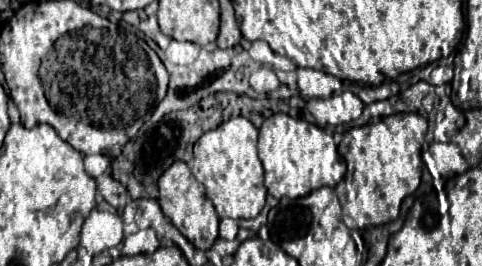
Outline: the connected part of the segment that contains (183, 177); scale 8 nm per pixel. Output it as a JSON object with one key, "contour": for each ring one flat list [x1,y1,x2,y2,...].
{"contour":[[176,160,160,178,158,178,158,204,164,212,164,216,168,216,172,220,172,224,176,224,176,228,200,250,208,250,214,240,218,238,218,214,212,206,212,202,206,198,204,186,194,178,194,174,190,172,186,162]]}

